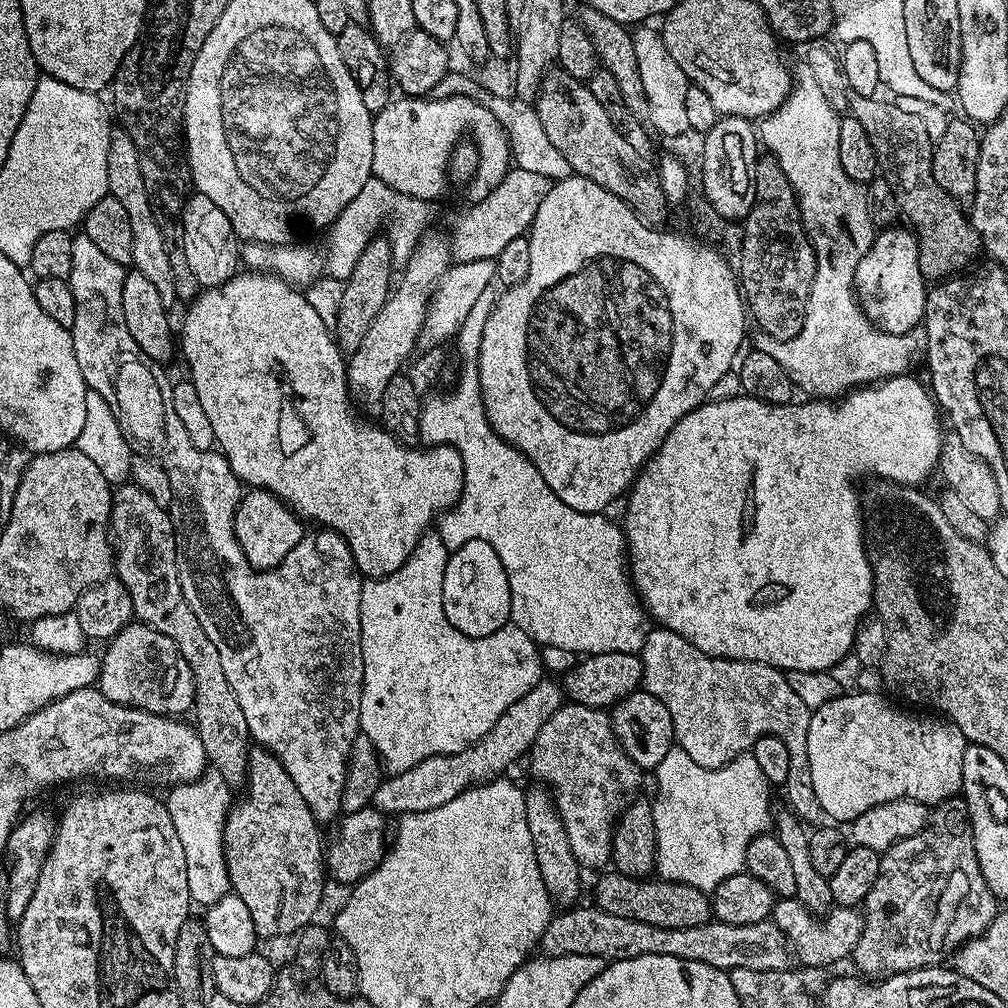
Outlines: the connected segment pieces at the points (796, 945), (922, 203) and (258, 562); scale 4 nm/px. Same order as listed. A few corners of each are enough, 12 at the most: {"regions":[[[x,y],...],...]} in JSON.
{"regions":[[[795,898],[770,919],[808,968],[847,961],[864,929],[856,908],[820,919]],[[850,90],[881,177],[910,220],[925,281],[982,250],[961,203],[935,181],[923,121]],[[253,488],[234,534],[252,566],[276,568],[306,524],[273,492]]]}

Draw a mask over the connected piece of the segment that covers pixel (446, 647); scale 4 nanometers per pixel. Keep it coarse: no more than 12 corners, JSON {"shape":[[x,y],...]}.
{"shape":[[439,531],[360,585],[360,731],[392,774],[483,738],[545,675],[450,626]]}

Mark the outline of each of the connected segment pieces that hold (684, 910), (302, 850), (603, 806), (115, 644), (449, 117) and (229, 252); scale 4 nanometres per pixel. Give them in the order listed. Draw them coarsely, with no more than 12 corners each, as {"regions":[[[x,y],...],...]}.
{"regions":[[[605,871],[595,907],[667,928],[713,919],[703,888]],[[248,754],[224,820],[231,891],[257,937],[324,900],[321,825],[286,766]],[[566,702],[532,744],[581,869],[612,859],[642,769],[611,715]],[[133,622],[107,641],[107,700],[173,718],[192,671],[166,634]],[[470,97],[396,98],[375,113],[373,177],[435,202],[472,132],[473,201],[510,167],[508,137]],[[210,198],[183,208],[183,249],[199,287],[237,273],[240,239]]]}

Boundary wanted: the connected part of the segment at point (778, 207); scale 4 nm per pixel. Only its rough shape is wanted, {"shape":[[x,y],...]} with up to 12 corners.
{"shape":[[756,163],[738,283],[769,341],[806,318],[816,255],[797,194]]}

